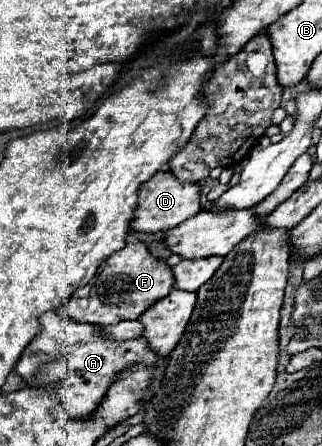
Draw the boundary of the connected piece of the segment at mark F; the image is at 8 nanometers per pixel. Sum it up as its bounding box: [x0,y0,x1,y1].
[59,242,175,326]

